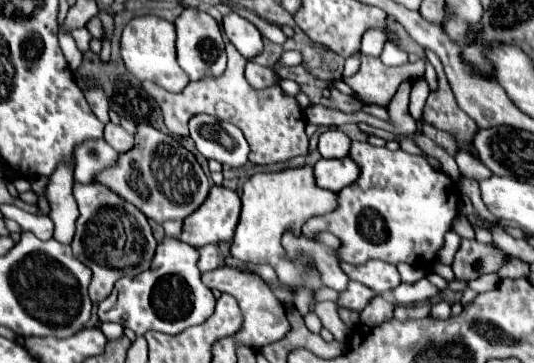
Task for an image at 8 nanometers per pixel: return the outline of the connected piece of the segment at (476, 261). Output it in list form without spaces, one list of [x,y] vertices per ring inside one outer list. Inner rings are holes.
[[[462,239],[460,249],[456,251],[452,271],[456,279],[470,281],[484,273],[496,273],[504,263],[504,251],[496,245],[482,245],[476,239]]]

